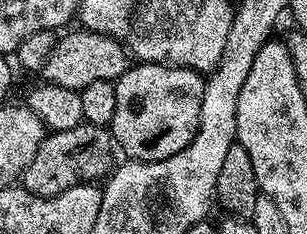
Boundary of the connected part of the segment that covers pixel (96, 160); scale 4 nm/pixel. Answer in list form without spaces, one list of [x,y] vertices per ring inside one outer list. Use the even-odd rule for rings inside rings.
[[[83,124],[67,130],[55,130],[47,133],[36,156],[32,156],[32,164],[28,164],[23,172],[20,185],[22,189],[41,198],[54,198],[68,192],[68,188],[94,184],[105,179],[115,165],[114,154],[116,155],[116,146],[105,126]]]

